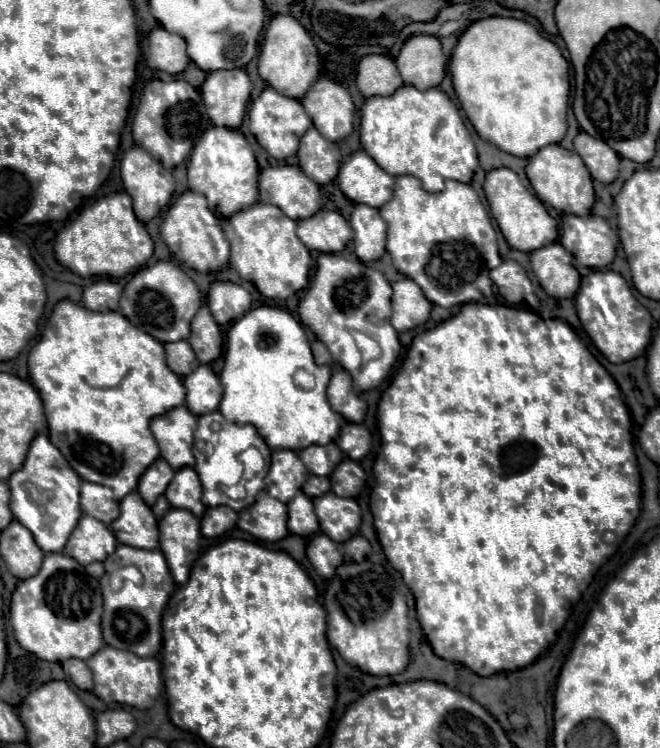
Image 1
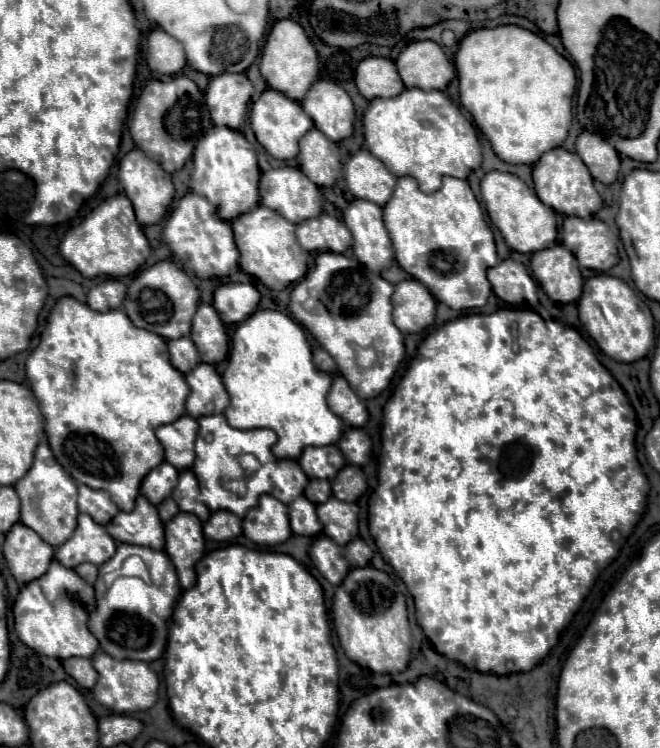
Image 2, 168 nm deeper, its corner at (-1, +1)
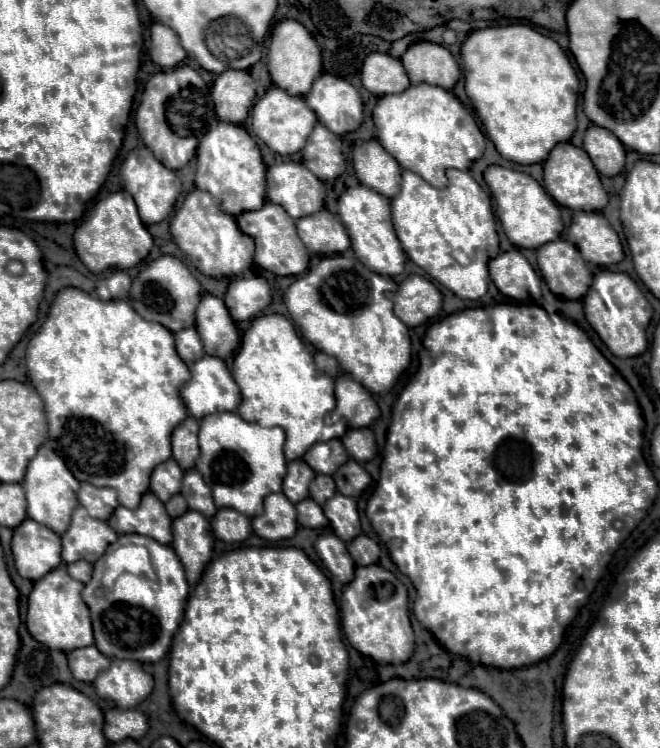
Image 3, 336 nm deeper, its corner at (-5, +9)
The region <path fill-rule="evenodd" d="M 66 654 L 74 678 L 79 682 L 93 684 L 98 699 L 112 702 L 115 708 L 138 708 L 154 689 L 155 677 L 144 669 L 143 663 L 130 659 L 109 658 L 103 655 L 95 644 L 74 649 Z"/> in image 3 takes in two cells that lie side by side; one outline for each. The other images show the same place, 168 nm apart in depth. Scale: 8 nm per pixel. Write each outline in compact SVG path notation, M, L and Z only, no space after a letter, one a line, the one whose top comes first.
M95 644L74 649L66 654L69 669L79 682L93 684L101 671L105 671L110 665L110 658L103 655Z
M110 658L110 665L105 671L101 671L93 686L98 699L112 702L115 708L138 708L139 704L152 693L154 689L155 677L148 673L143 667L143 663L135 662L130 659Z

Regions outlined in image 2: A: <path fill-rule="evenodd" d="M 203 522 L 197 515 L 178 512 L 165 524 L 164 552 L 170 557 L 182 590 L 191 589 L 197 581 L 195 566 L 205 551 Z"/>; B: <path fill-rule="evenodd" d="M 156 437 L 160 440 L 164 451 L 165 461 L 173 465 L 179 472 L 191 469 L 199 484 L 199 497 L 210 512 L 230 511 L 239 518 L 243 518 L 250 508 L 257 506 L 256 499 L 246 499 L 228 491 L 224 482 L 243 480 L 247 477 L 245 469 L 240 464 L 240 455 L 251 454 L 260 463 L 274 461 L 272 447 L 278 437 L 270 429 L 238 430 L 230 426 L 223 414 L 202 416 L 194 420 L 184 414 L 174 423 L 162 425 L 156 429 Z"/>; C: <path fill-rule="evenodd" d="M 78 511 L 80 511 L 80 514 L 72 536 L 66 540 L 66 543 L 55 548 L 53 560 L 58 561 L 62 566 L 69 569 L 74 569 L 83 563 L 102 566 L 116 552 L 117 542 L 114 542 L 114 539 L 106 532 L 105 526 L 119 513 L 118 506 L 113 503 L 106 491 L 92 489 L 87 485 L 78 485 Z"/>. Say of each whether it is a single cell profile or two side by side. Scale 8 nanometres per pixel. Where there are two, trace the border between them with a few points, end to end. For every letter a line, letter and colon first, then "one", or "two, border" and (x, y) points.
A: one
B: two, border (197, 420), (198, 429), (194, 440), (193, 450), (195, 456), (192, 468)
C: two, border (80, 513), (86, 512), (96, 522), (104, 526)

